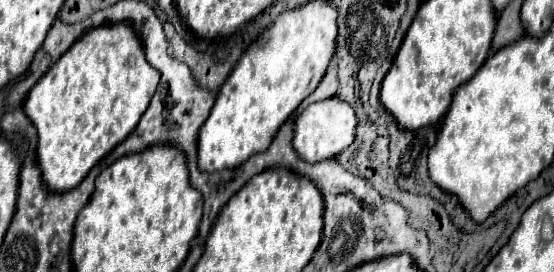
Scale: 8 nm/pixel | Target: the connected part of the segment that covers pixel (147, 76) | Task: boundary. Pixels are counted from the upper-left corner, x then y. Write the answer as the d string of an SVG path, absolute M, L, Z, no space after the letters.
M104 24L88 30L38 80L24 102L24 114L38 132L38 168L52 192L76 188L90 168L118 146L146 112L160 72L146 62L140 40L124 24Z

